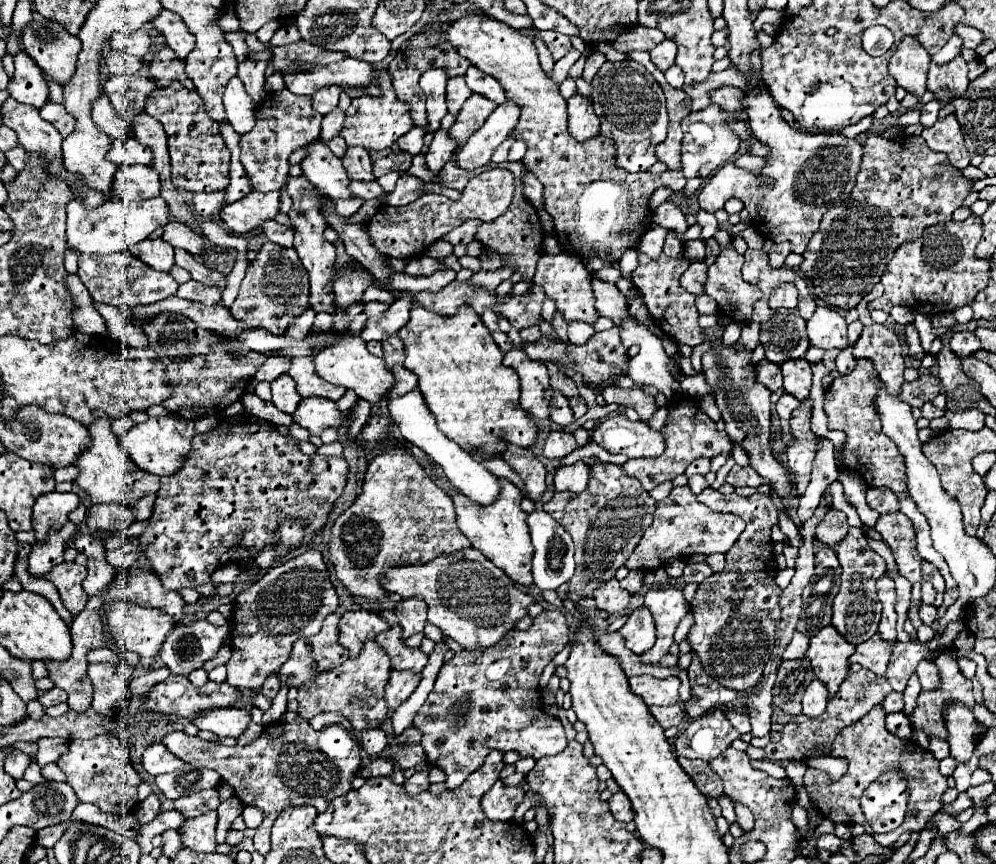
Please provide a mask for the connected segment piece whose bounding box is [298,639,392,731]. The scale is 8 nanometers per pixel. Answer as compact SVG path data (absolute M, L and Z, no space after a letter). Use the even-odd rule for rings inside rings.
M368 639L368 643L362 645L362 651L356 659L348 659L342 665L316 675L310 681L322 681L322 683L304 683L298 689L298 715L304 719L312 719L318 713L340 713L344 715L356 731L374 729L380 727L388 717L388 705L384 699L384 687L390 677L390 659L384 653L384 649L376 643L376 639Z

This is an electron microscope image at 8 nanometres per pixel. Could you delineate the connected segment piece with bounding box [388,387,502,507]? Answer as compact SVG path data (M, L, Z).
M412 389L410 393L402 395L402 397L396 397L388 403L388 411L390 411L390 417L392 421L398 425L400 429L400 435L404 437L404 441L408 441L410 445L418 447L420 451L424 451L436 465L442 467L444 475L448 477L448 481L460 491L464 493L470 501L478 503L480 507L486 507L486 505L492 505L498 495L500 495L500 481L498 477L494 477L486 467L482 467L476 459L472 459L466 451L462 451L452 439L448 439L438 427L436 427L436 419L434 415L430 413L430 409L426 407L424 403L424 397L420 393L420 389Z

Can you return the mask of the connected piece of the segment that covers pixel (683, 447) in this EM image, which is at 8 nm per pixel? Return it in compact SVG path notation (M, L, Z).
M676 397L674 401L670 401L670 419L668 419L668 425L662 429L662 435L666 439L666 451L664 455L656 457L656 459L630 459L628 463L624 463L624 471L632 477L636 477L642 487L646 491L652 491L656 485L668 481L668 479L674 479L676 475L682 475L686 471L686 467L698 459L698 457L716 457L720 453L728 453L732 451L732 441L728 439L728 435L724 431L718 431L716 429L716 423L706 415L702 413L698 401L686 397Z

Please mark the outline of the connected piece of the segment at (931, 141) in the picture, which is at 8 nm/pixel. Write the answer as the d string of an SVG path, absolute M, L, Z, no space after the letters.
M948 115L946 119L938 119L934 127L922 131L922 137L932 151L946 153L952 167L966 169L970 165L970 153L964 145L962 131L954 115Z

